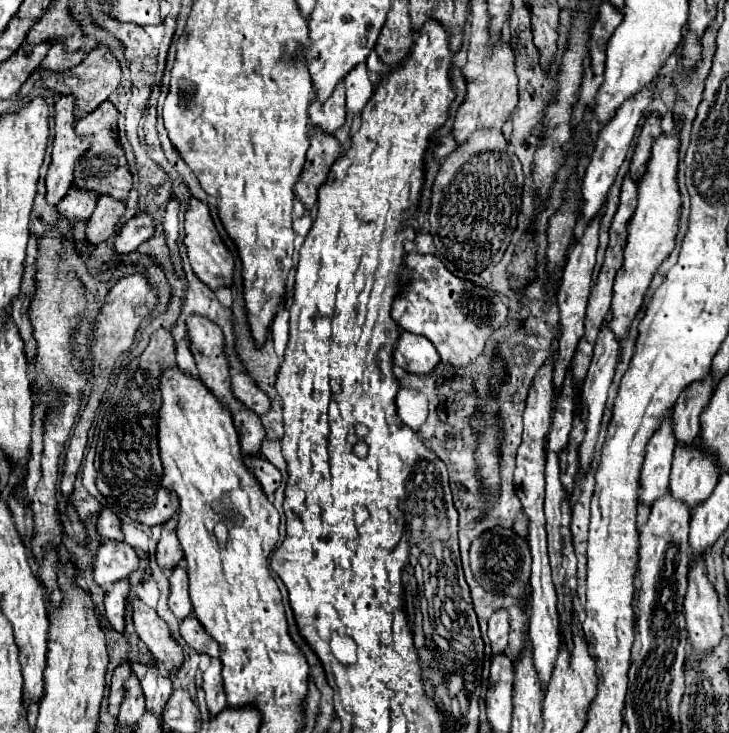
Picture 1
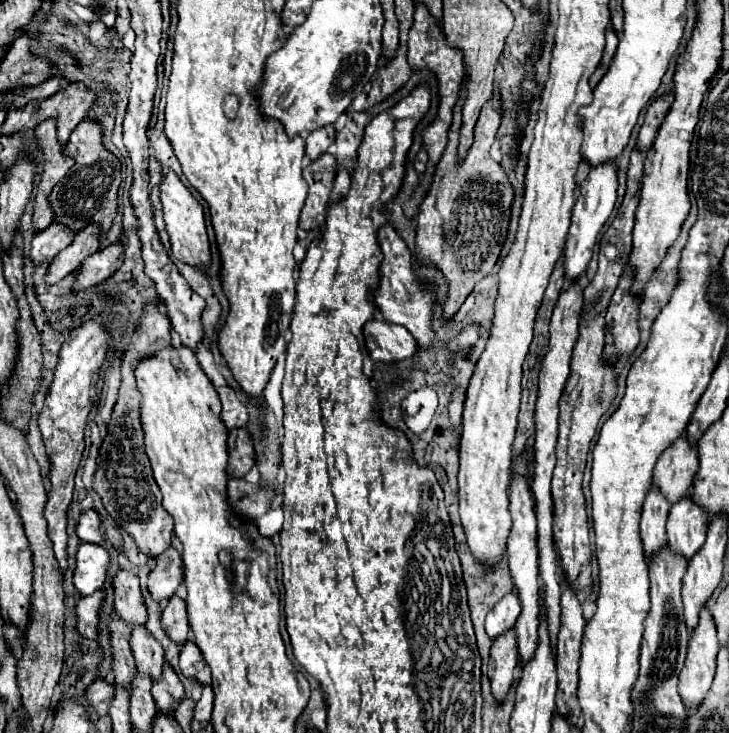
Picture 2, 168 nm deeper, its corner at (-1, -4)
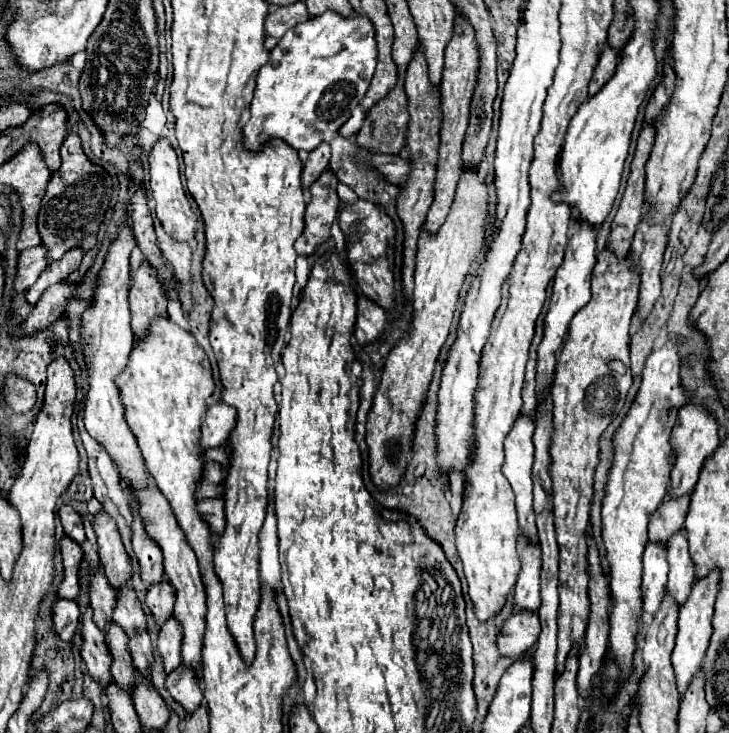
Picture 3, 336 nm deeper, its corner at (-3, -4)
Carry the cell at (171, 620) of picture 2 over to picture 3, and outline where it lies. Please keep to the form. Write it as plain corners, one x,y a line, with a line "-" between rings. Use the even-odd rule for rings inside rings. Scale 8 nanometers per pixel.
173,617
167,619
165,625
161,627
157,647
159,647
159,653
163,655
165,671
171,673
173,669
177,669
181,663
181,627
173,623

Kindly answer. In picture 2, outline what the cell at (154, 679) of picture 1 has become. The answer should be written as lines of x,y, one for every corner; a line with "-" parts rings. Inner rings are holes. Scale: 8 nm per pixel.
133,627
131,629
131,651
137,663
137,669
149,675
151,679
161,677
161,665
163,665
163,649
157,643
157,639
145,629
145,627

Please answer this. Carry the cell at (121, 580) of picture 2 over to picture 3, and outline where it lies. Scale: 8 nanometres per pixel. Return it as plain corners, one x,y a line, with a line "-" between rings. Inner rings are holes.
103,511
95,515
95,533
97,533
97,543
99,543
101,563
105,565
105,575
111,587
119,591
121,585
129,583
133,575
133,565
121,543
121,537
117,535
115,521

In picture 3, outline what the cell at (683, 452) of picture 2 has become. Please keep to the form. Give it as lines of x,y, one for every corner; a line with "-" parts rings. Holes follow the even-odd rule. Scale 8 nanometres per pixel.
669,495
663,499
661,507
657,507
657,513
653,513
649,521
649,539
651,541
667,543
667,539
675,531
683,529
689,499
691,495
687,495
687,499
669,499

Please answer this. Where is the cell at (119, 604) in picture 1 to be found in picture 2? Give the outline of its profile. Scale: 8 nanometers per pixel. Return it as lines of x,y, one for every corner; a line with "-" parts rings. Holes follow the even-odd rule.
97,591
93,595
83,597
77,603
77,609
75,609
75,613
77,613
75,629
85,639
95,639
97,637
97,621
99,621
97,615
99,615
103,597
105,597
105,591

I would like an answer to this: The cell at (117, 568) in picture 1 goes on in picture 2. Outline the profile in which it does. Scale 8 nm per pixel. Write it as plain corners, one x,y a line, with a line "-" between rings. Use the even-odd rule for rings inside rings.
79,543
77,547
77,563
73,573
73,585
81,595
91,595
103,587
107,567
109,567
109,553
95,543

